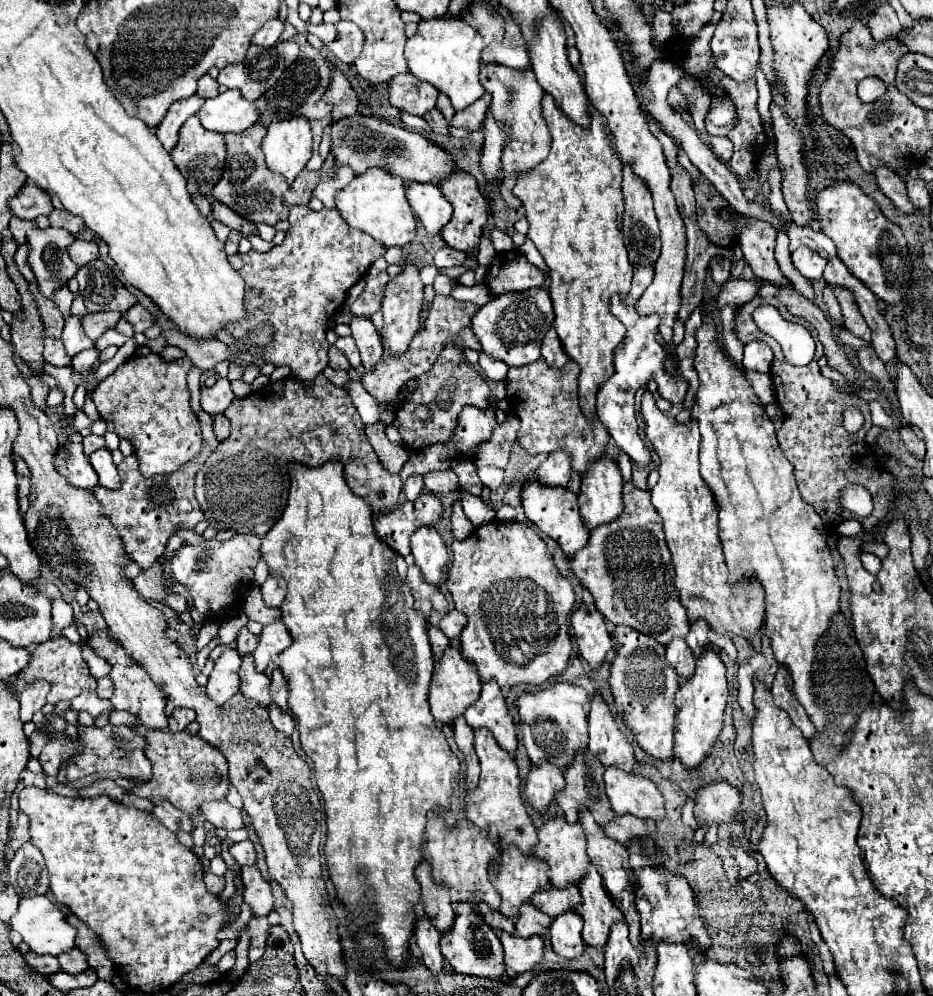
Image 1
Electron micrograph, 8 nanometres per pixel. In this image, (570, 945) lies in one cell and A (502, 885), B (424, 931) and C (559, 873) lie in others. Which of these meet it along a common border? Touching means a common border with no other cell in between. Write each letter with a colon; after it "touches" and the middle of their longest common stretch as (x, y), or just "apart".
A: apart
B: apart
C: apart

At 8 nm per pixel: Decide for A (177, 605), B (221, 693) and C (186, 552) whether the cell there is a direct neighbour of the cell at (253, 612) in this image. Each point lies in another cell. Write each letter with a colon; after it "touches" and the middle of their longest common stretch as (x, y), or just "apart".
A: apart
B: apart
C: touches (244, 594)

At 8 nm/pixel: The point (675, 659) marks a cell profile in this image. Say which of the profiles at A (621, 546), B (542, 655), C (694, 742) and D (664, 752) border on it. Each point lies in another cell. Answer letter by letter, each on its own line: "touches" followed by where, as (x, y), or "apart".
A: touches (673, 638)
B: apart
C: touches (692, 673)
D: touches (671, 664)

